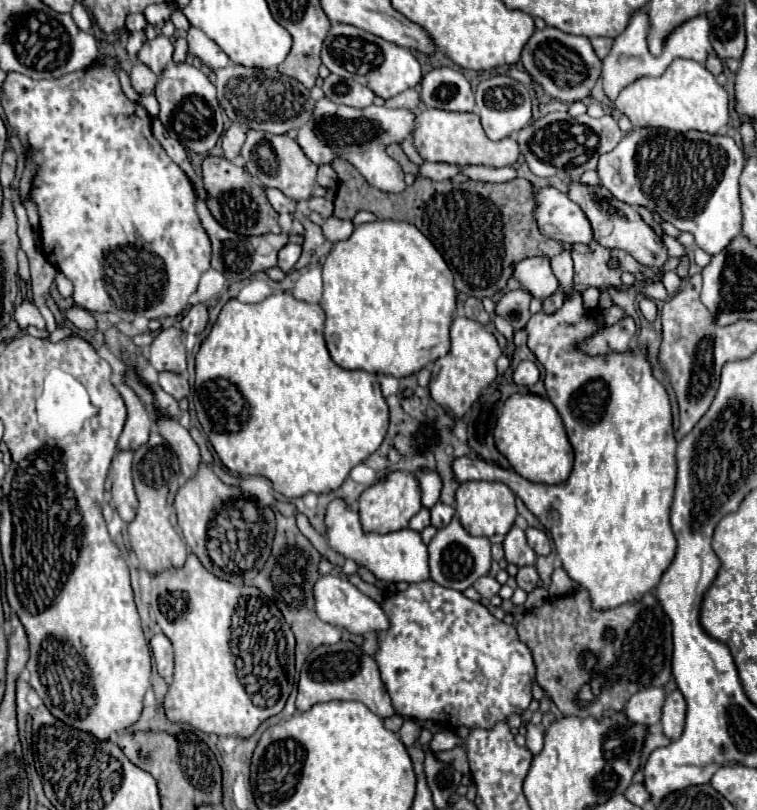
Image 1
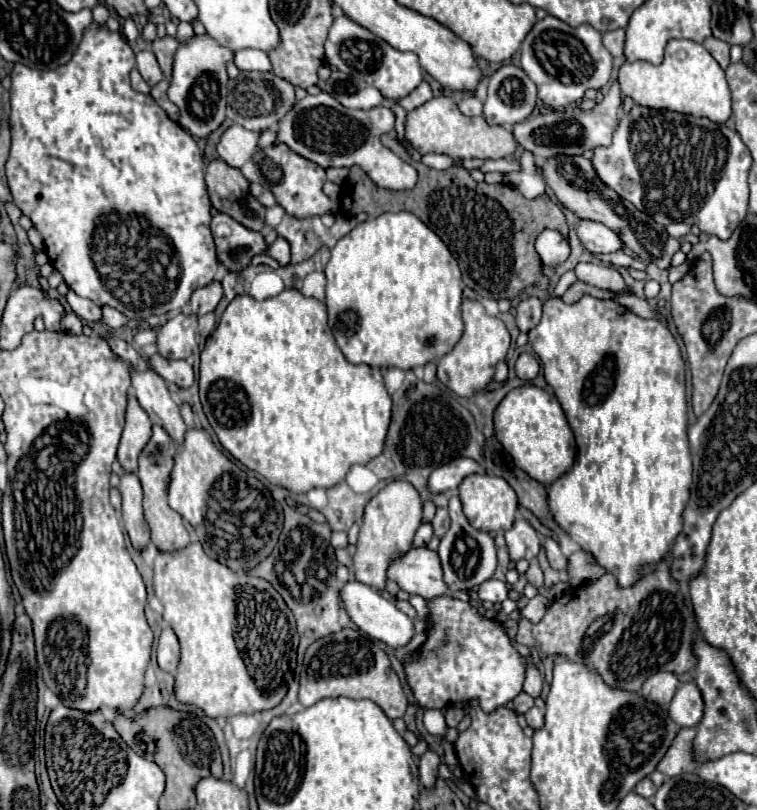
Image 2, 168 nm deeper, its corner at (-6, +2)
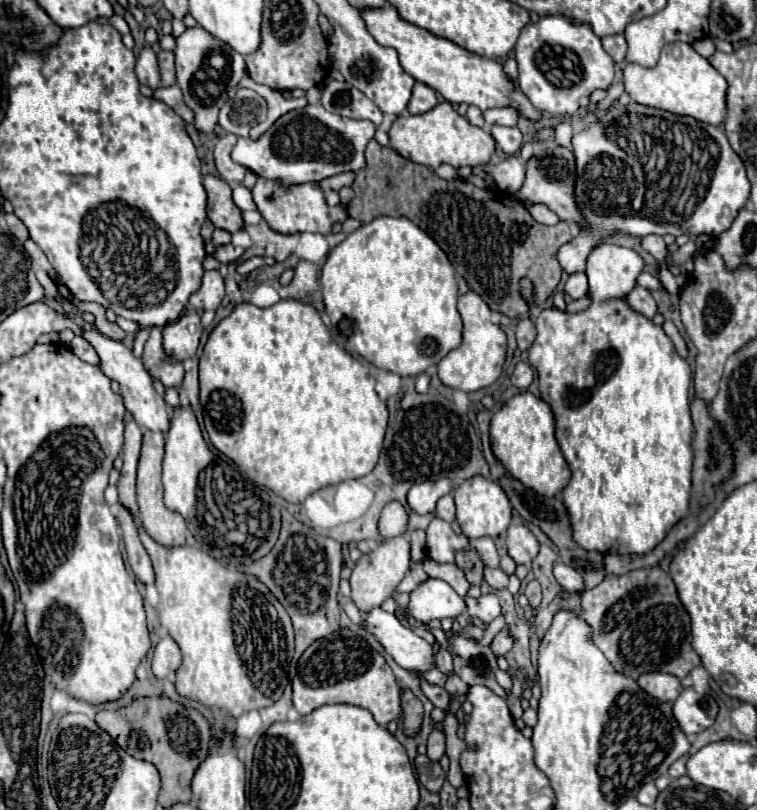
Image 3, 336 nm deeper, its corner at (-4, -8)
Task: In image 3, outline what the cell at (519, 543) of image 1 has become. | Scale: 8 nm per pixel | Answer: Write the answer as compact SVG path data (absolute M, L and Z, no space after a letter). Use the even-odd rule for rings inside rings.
M522 523L508 527L506 547L508 547L508 555L514 559L516 565L530 567L532 559L538 555L538 541L532 535L532 531Z

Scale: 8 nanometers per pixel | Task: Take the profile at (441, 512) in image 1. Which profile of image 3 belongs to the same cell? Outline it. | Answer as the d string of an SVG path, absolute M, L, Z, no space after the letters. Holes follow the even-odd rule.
M434 517L426 529L426 553L430 559L438 563L454 563L454 551L458 547L468 547L468 539L464 535L456 535L450 523Z

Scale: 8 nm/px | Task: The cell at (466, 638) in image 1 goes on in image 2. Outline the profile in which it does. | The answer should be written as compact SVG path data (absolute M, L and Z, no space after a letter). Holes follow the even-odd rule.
M450 595L428 601L428 607L432 621L428 641L412 655L412 661L404 663L416 701L424 709L444 709L456 701L476 697L486 713L512 701L522 691L524 661L512 647L504 627L494 619L482 617L468 601L458 601Z

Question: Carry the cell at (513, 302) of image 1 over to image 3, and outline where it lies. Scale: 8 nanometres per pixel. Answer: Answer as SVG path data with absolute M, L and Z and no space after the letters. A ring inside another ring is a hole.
M522 317L518 321L518 327L516 327L516 339L518 339L518 349L524 351L532 345L532 341L536 339L536 327L534 323L528 319L528 317Z

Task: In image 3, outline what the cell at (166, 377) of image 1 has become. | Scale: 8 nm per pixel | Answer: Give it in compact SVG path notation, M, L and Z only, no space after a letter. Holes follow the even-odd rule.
M158 327L150 329L150 337L144 345L142 361L146 371L160 381L164 387L180 387L184 381L184 367L182 363L170 363L168 355L162 351L162 335Z

